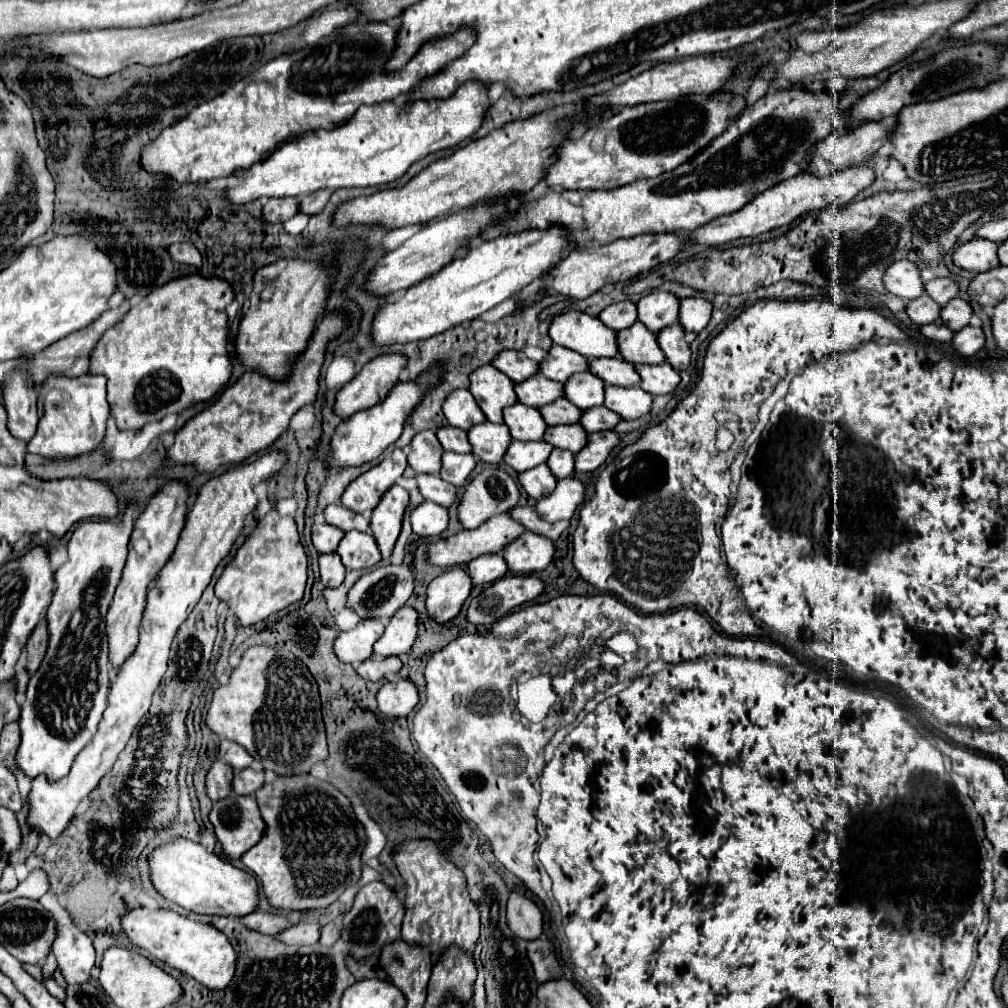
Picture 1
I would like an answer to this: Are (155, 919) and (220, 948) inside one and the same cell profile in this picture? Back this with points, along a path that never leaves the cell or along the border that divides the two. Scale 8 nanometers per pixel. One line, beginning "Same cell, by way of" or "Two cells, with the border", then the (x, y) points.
Same cell, by way of (184, 929)

